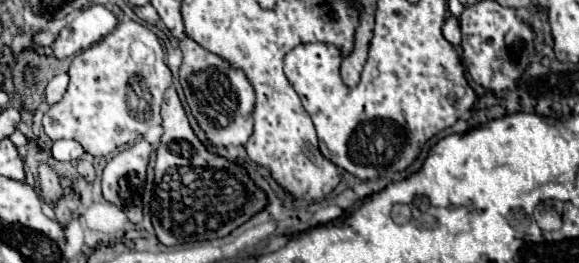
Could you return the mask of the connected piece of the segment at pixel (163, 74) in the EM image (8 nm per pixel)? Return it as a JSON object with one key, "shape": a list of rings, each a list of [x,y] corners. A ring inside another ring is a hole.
{"shape":[[[133,20],[121,22],[111,34],[107,34],[95,46],[87,48],[85,52],[73,58],[69,78],[71,80],[65,96],[57,104],[53,104],[43,116],[43,128],[51,140],[77,140],[85,148],[85,152],[99,158],[111,154],[123,144],[133,142],[137,136],[143,136],[151,126],[161,124],[159,108],[165,90],[171,86],[171,70],[165,64],[165,54],[159,38],[147,26],[137,24]]]}

